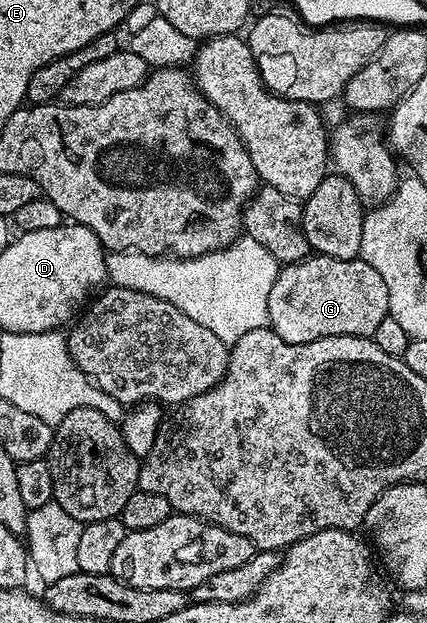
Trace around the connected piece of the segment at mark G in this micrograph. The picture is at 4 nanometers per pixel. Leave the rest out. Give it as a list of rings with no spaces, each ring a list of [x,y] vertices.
[[[315,253],[309,258],[283,265],[279,269],[276,280],[272,284],[272,292],[268,292],[268,323],[271,330],[288,344],[308,344],[312,340],[320,340],[324,336],[360,336],[369,338],[376,332],[380,320],[388,317],[388,288],[372,268],[372,264],[363,262],[361,257],[340,260]]]

